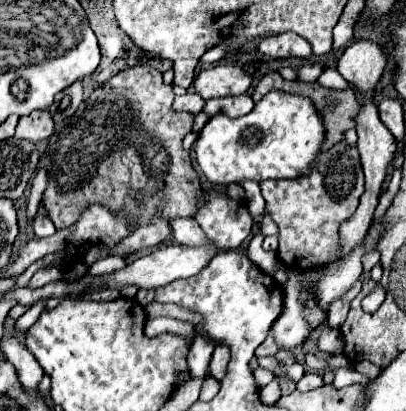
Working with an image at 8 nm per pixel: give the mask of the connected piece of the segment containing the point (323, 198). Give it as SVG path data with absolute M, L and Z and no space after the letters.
M340 142L338 146L334 146L334 150L326 150L320 154L318 164L314 162L314 170L310 170L308 176L294 180L266 180L260 182L260 188L266 200L266 210L278 224L278 260L284 262L286 268L294 268L298 272L324 266L340 254L340 226L356 212L358 198L364 192L364 174L358 150L354 146L348 146L346 142Z

